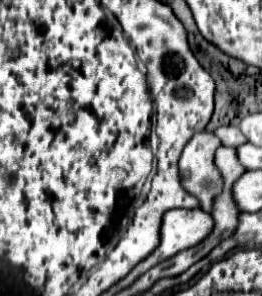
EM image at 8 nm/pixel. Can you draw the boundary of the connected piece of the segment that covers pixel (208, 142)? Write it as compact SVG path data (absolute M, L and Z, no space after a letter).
M203 130L193 134L179 158L181 186L199 200L199 206L205 212L211 208L213 192L221 188L221 174L213 168L213 152L217 146L221 146L217 136Z

